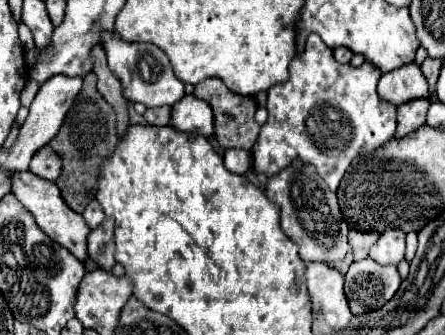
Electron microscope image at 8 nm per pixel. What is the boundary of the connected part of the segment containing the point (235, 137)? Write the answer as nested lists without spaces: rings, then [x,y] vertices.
[[[205,79],[205,81],[197,83],[193,95],[211,105],[213,119],[215,119],[215,133],[213,135],[215,135],[215,139],[219,141],[219,145],[223,149],[239,147],[239,149],[249,151],[253,147],[253,143],[255,143],[257,135],[259,135],[259,125],[255,121],[255,111],[257,111],[255,99],[243,97],[243,95],[237,95],[237,93],[229,91],[221,79]]]

